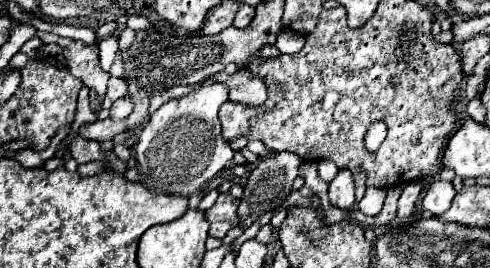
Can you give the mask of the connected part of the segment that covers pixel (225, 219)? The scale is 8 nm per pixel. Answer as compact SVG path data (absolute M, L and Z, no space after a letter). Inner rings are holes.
M220 193L216 203L206 211L206 221L210 225L210 235L216 239L226 237L226 233L236 225L236 209L238 199L234 199L230 193Z

